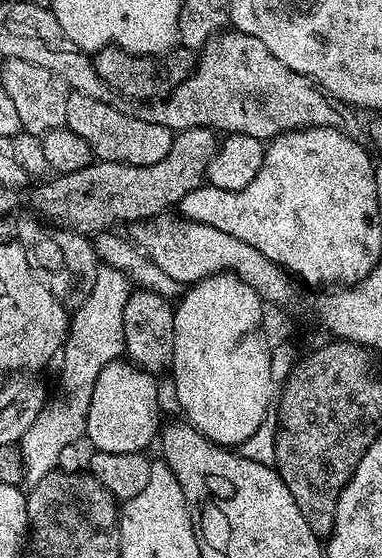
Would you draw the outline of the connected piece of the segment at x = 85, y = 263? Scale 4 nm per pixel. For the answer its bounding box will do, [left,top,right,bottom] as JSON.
[17,216,100,311]

